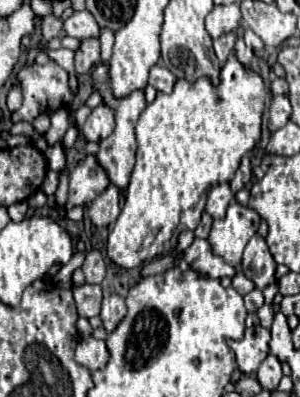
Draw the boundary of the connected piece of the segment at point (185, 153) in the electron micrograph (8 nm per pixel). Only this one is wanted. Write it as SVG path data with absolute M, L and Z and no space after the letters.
M232 53L220 71L218 87L214 87L208 77L200 77L194 83L178 79L170 95L158 93L154 103L146 105L136 125L138 151L130 185L126 189L126 201L108 235L106 245L106 253L116 265L124 269L142 267L146 261L166 255L168 249L176 243L180 231L196 229L206 205L208 191L218 183L230 181L240 165L240 159L260 141L264 99L266 91L262 77L238 63L236 55Z

